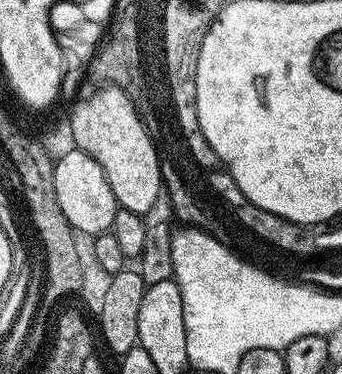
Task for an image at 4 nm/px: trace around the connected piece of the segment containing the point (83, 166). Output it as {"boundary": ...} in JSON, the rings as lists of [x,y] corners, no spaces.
{"boundary":[[[69,149],[61,159],[57,158],[54,162],[54,194],[58,196],[58,206],[73,231],[87,237],[111,232],[118,204],[114,189],[110,189],[110,181],[106,181],[106,173],[102,173],[102,165],[98,165],[94,157],[85,151]]]}

